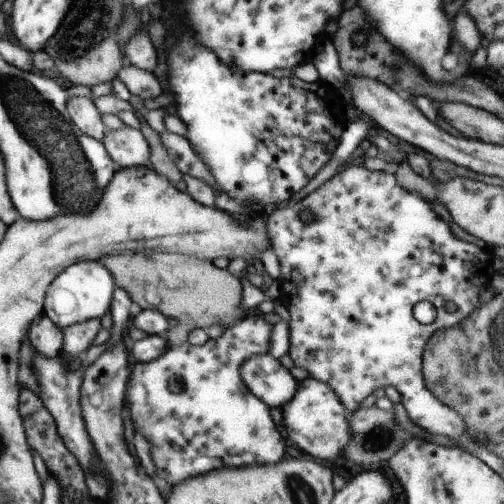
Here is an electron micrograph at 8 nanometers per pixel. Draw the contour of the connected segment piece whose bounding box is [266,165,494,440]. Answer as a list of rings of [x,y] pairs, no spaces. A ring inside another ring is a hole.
[[[355,165],[347,166],[341,172],[337,171],[331,178],[296,203],[272,210],[266,220],[266,229],[273,254],[280,263],[280,275],[277,277],[280,290],[279,299],[290,316],[287,320],[289,328],[287,354],[289,354],[294,366],[304,368],[309,377],[330,385],[338,395],[338,399],[345,405],[348,413],[357,409],[359,402],[376,388],[383,389],[386,386],[393,386],[400,394],[399,401],[409,420],[415,426],[429,434],[441,434],[441,436],[447,436],[453,440],[456,440],[459,435],[465,434],[464,420],[453,409],[437,400],[426,388],[422,377],[422,352],[435,331],[457,326],[461,320],[467,317],[467,314],[475,311],[475,308],[479,306],[479,300],[477,300],[479,292],[483,290],[483,286],[489,284],[489,278],[493,278],[493,270],[491,270],[493,252],[483,252],[479,246],[455,238],[449,231],[447,224],[431,210],[431,204],[416,192],[407,192],[402,186],[399,186],[393,174],[370,171],[365,167]],[[303,209],[309,209],[312,212],[309,224],[301,222],[299,218],[299,213]],[[423,300],[430,302],[436,310],[436,317],[430,324],[423,324],[423,320],[419,320],[419,316],[415,316],[415,308],[419,308],[419,304],[423,304]],[[446,302],[452,302],[455,305],[454,312],[445,312],[443,305]]]

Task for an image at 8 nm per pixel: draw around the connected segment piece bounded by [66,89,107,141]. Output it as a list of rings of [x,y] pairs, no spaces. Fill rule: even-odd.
[[[85,90],[70,92],[70,102],[66,104],[75,126],[88,137],[101,141],[107,129],[100,121],[100,112],[93,106],[91,96]]]

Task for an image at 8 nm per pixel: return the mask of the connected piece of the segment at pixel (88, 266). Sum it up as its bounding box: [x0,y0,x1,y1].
[42,260,114,332]

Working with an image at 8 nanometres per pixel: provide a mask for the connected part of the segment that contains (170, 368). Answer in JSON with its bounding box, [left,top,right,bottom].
[125,314,286,486]

